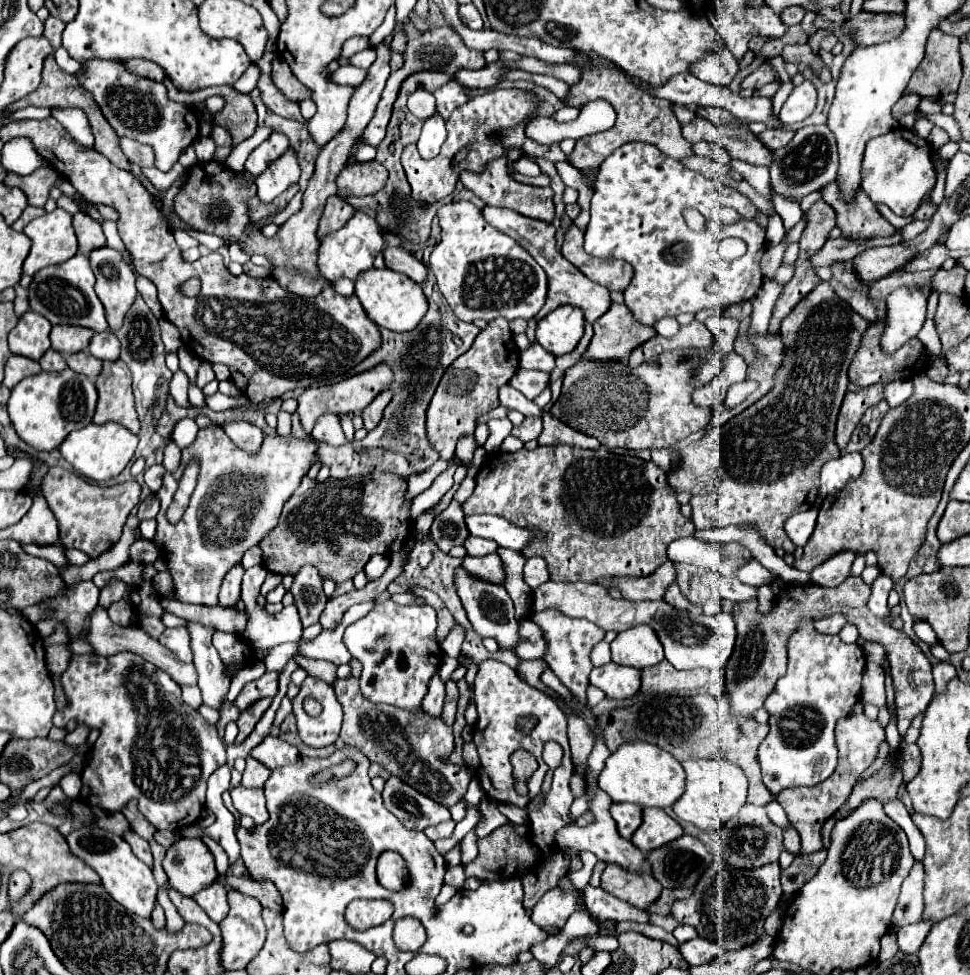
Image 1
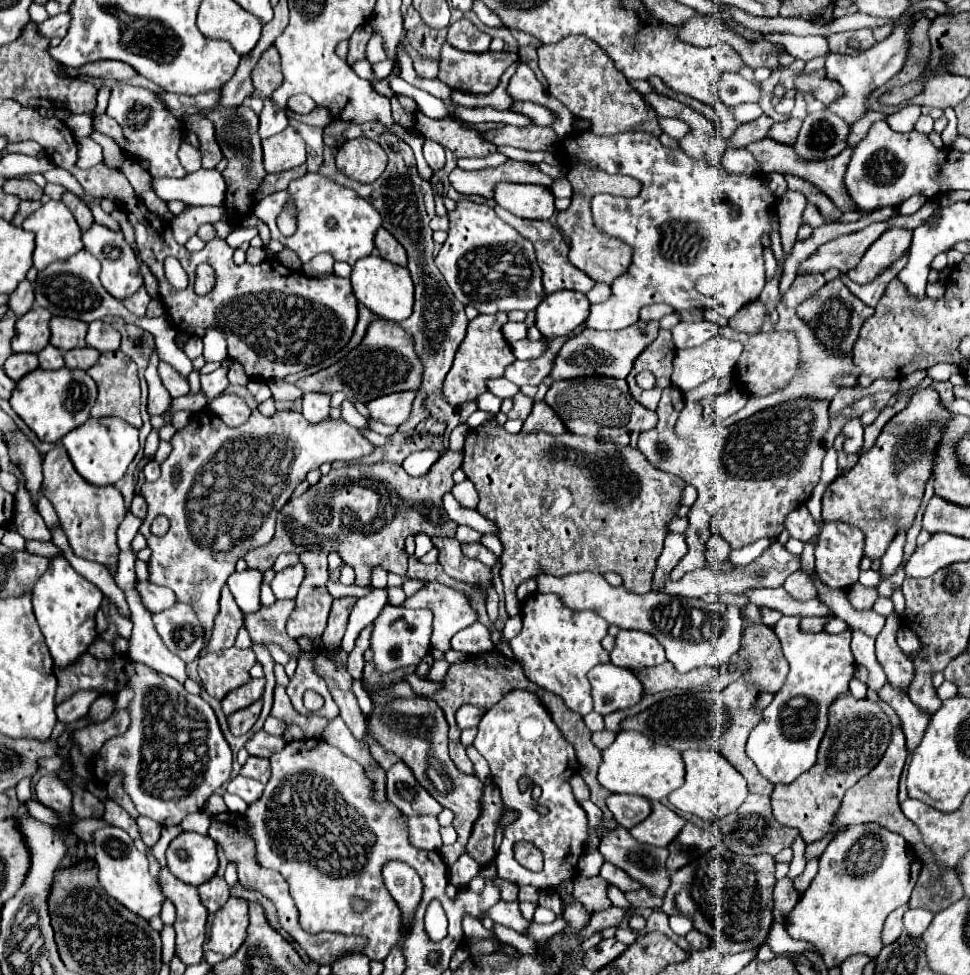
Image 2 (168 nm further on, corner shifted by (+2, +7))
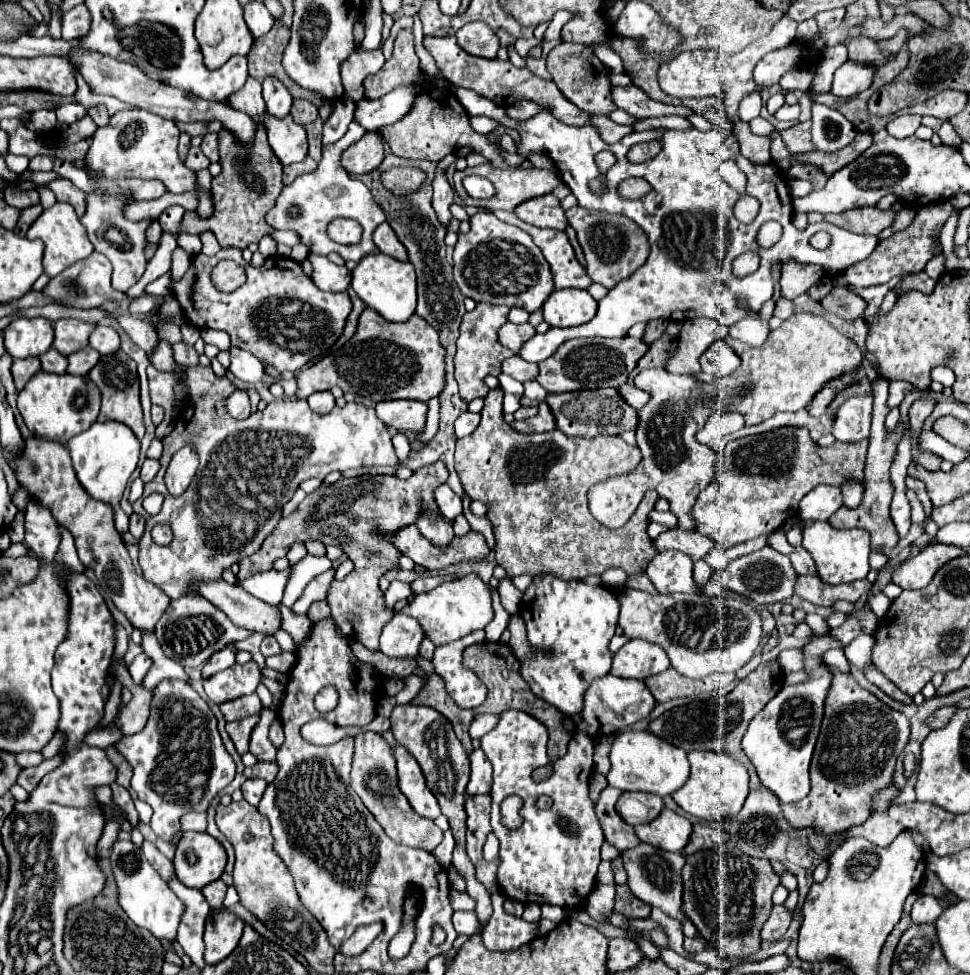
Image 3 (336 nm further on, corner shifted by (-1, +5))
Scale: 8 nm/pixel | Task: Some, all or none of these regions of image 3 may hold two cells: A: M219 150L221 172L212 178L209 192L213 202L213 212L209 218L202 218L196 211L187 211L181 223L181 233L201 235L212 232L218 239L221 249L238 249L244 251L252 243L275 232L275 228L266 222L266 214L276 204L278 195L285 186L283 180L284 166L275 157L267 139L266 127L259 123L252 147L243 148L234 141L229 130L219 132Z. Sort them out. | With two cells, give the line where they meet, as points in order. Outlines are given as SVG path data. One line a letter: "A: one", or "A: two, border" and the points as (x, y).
A: one

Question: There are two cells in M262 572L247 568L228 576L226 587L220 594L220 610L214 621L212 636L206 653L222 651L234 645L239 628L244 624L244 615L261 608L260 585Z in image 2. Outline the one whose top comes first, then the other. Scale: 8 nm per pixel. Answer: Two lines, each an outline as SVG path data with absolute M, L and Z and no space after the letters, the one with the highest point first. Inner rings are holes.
M247 568L241 572L233 572L228 576L226 587L231 589L235 602L244 615L257 612L261 608L260 585L262 572L256 568Z
M223 587L220 594L220 610L214 621L212 636L206 653L222 651L234 645L239 628L244 624L244 613L235 602L231 589Z

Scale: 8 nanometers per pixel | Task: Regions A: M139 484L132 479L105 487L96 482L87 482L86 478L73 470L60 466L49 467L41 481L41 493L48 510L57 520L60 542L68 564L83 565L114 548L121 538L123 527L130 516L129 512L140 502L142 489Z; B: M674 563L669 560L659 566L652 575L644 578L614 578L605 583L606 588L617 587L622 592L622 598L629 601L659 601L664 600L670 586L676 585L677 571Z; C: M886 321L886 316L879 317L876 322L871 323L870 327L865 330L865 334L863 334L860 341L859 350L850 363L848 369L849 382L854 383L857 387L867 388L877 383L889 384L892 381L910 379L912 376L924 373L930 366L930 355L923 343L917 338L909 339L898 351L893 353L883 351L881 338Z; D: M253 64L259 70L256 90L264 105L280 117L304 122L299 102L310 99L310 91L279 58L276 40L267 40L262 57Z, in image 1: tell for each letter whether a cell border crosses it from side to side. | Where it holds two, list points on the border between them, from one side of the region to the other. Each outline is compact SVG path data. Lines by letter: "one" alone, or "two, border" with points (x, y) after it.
A: two, border (64, 548), (81, 550), (88, 556), (89, 560)
B: one
C: one
D: two, border (278, 57), (271, 62), (270, 77), (272, 82), (287, 98), (298, 102)

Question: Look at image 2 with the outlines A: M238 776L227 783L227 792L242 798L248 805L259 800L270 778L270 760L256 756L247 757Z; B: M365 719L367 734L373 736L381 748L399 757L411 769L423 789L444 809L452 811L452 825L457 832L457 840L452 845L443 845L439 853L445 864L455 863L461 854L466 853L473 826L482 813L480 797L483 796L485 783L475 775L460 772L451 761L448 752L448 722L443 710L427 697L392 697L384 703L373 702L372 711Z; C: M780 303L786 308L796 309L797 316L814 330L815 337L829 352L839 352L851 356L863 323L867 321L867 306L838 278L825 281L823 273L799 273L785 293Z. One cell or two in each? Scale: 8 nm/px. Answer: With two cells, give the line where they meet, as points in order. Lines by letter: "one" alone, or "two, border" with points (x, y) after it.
A: two, border (240, 775), (258, 779), (264, 785)
B: one
C: two, border (826, 281), (812, 295), (799, 303), (796, 308)

